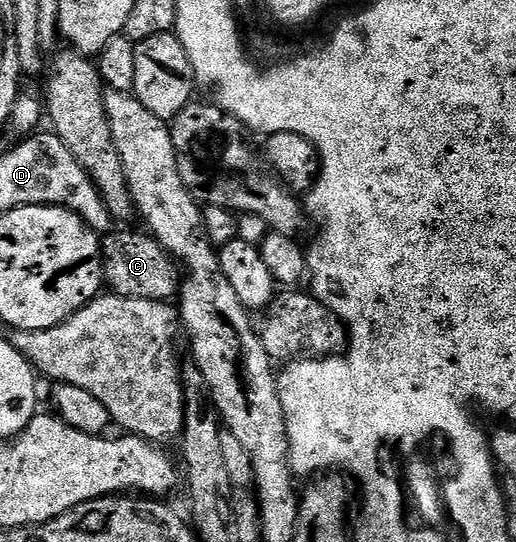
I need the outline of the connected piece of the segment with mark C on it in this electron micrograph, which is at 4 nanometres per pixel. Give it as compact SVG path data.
M112 230L102 237L103 283L117 296L174 301L181 283L181 269L154 236L140 232Z

